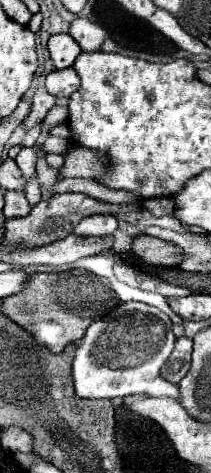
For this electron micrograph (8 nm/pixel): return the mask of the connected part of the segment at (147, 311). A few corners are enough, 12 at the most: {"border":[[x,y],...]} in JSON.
{"border":[[124,302],[76,342],[78,398],[178,398],[170,318]]}

